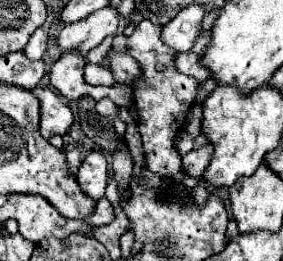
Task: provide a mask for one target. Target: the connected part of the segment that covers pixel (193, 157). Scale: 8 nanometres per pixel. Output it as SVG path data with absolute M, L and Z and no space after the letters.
M207 143L201 149L195 149L183 157L183 171L191 177L201 177L213 157L213 147Z

